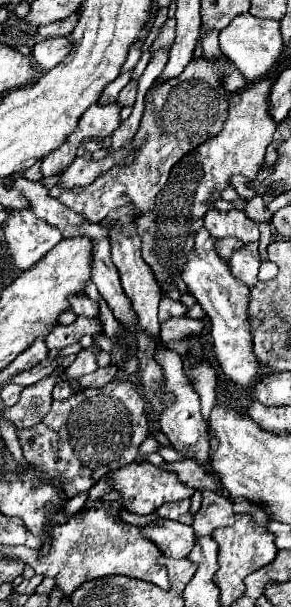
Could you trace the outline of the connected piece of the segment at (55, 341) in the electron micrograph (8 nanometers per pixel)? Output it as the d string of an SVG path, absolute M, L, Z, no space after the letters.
M78 318L74 324L70 326L56 326L52 330L52 334L46 337L46 346L48 350L66 348L74 342L78 342L86 332L96 332L102 330L102 324L98 322L98 318Z

